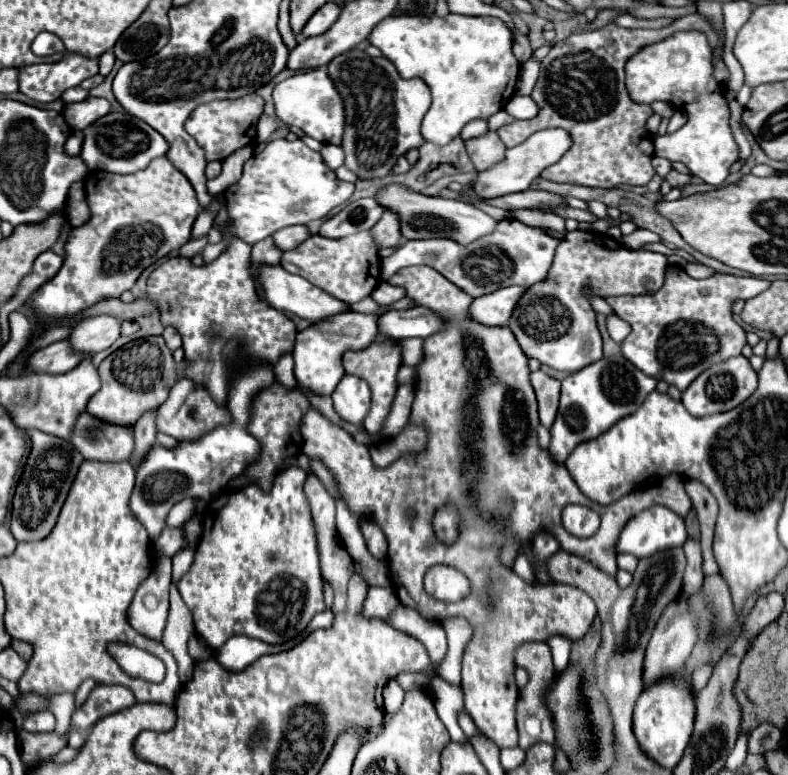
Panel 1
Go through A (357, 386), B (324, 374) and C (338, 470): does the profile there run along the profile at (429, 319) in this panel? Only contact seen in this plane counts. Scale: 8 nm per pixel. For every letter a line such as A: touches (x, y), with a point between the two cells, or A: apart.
A: apart
B: touches (377, 322)
C: touches (435, 315)

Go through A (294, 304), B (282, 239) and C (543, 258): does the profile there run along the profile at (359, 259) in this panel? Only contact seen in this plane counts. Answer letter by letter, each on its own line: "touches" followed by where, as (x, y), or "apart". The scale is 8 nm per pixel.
A: touches (314, 284)
B: touches (297, 246)
C: touches (380, 269)

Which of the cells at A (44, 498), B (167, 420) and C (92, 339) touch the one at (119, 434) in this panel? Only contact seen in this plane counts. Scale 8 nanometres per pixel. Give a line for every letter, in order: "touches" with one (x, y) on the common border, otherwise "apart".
A: touches (76, 449)
B: apart
C: apart

